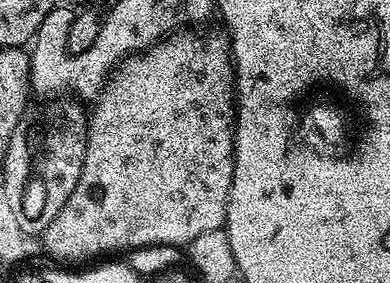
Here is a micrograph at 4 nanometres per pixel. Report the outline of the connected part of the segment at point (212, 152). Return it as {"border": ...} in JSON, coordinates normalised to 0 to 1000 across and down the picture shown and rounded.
{"border":[[[454,113],[400,148],[379,177],[338,191],[318,208],[287,251],[267,311],[241,353],[246,375],[236,406],[221,420],[223,488],[218,495],[218,576],[210,587],[210,622],[200,657],[179,689],[179,707],[162,724],[149,763],[108,823],[113,883],[133,912],[156,912],[156,929],[195,933],[213,912],[246,912],[254,898],[287,898],[295,883],[336,890],[362,869],[436,866],[459,876],[479,873],[497,848],[497,834],[518,834],[518,820],[549,820],[577,795],[585,767],[585,696],[600,622],[605,576],[605,254],[595,230],[595,184],[582,131],[544,134],[521,148],[500,134],[492,113]]]}

